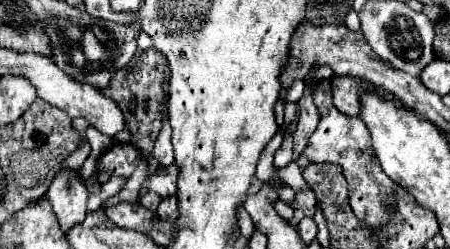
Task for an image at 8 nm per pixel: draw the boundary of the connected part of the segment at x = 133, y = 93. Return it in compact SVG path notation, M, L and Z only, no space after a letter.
M153 48L147 50L147 52L139 50L133 56L133 60L129 62L129 78L127 78L129 80L129 88L123 84L125 80L121 80L119 74L117 74L115 80L113 80L113 84L109 88L101 90L103 96L115 100L121 106L121 110L125 114L125 120L127 120L127 128L131 132L131 144L137 146L143 154L151 154L153 144L157 140L157 134L161 130L161 112L159 112L159 106L165 100L165 94L163 94L163 88L161 88L165 64L167 64L167 60L165 60L165 56L161 52L157 52Z

